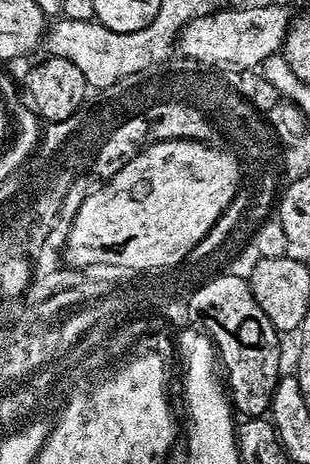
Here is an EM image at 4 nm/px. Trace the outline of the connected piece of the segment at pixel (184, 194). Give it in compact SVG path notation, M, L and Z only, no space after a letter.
M157 139L149 146L146 144L118 174L101 185L102 189L94 188L83 199L67 235L64 260L73 269L84 271L88 265L137 265L175 259L181 257L182 251L189 251L189 244L198 245L232 203L243 178L243 165L238 154L221 148L220 144L190 140Z

